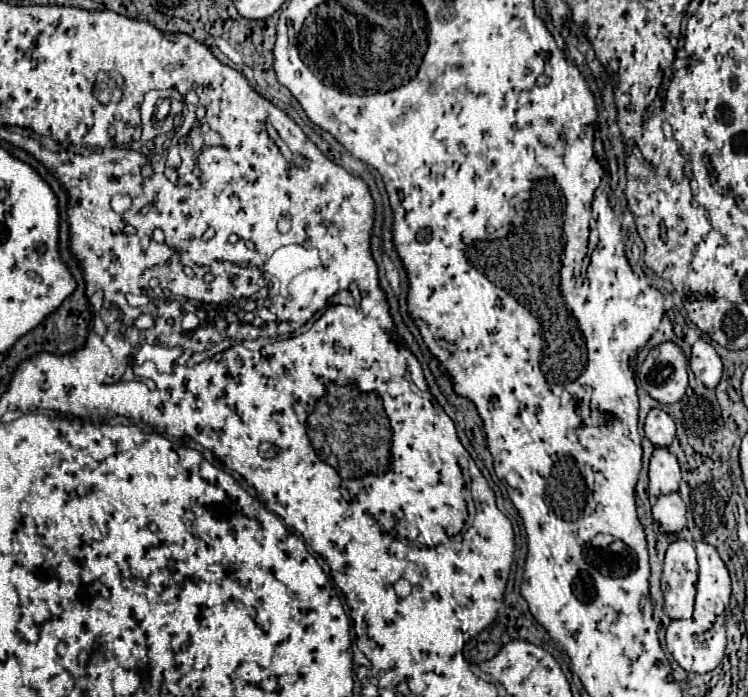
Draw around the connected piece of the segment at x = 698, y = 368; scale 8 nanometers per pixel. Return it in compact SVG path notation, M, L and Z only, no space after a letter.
M699 338L693 344L693 354L691 354L689 366L691 366L693 374L697 376L697 380L701 380L707 388L715 388L719 384L721 372L723 372L721 358L719 358L717 350L703 338Z

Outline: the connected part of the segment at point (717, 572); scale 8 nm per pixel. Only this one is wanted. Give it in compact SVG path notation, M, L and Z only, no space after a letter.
M695 542L697 562L699 562L699 582L697 582L697 598L695 612L689 620L671 620L667 628L667 650L673 654L677 664L687 672L705 674L711 672L725 654L725 608L731 598L731 578L725 562L719 558L717 550L707 542Z

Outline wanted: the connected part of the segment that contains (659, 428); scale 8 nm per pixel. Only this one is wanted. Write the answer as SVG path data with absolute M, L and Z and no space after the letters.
M651 410L645 420L645 436L653 446L671 446L675 438L675 422L663 410Z

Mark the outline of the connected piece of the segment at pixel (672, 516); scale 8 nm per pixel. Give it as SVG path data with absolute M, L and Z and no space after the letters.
M677 492L663 494L653 504L653 520L663 532L679 532L685 526L685 504Z

